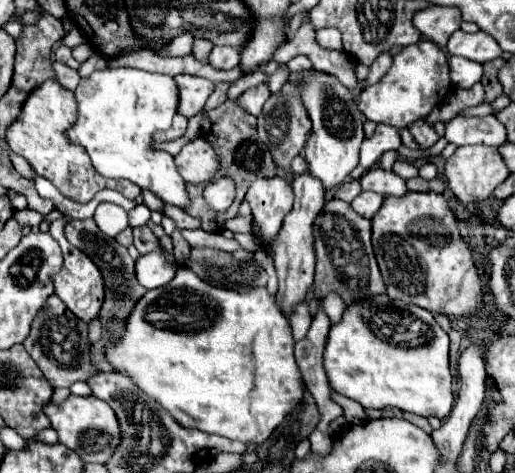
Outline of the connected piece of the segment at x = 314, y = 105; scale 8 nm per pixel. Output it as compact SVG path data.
M310 67L304 71L288 71L288 81L298 85L300 101L312 121L312 131L304 147L304 157L308 161L310 175L318 177L328 191L346 181L350 171L358 165L358 153L364 141L364 115L360 113L352 91L346 89L334 75L318 73L318 69Z

